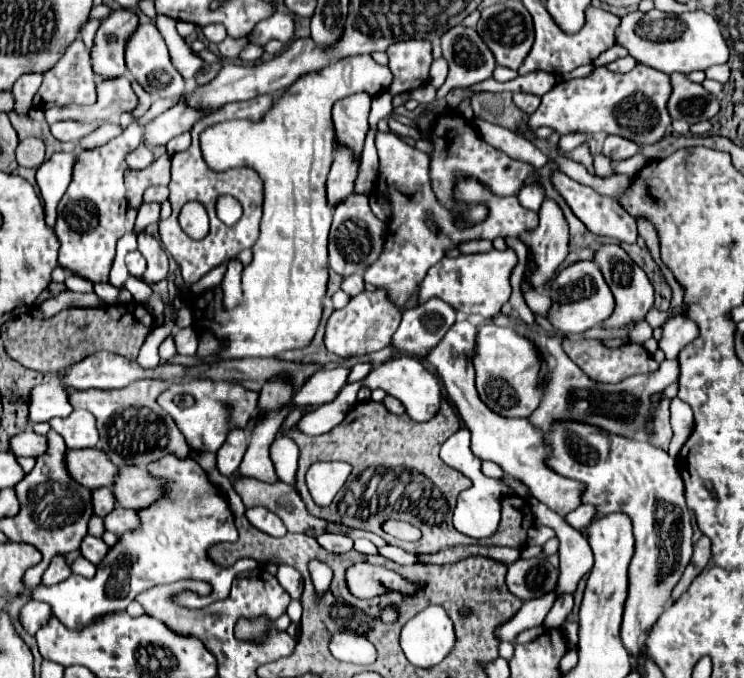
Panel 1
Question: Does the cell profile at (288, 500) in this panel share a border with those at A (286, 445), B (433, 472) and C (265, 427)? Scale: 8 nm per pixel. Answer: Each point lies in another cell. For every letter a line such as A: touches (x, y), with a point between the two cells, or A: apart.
A: touches (285, 482)
B: touches (297, 491)
C: touches (257, 478)

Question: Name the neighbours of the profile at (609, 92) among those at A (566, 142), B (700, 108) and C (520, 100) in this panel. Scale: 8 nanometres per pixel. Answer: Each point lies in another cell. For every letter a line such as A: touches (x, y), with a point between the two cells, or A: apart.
A: touches (572, 132)
B: touches (668, 98)
C: touches (538, 106)

